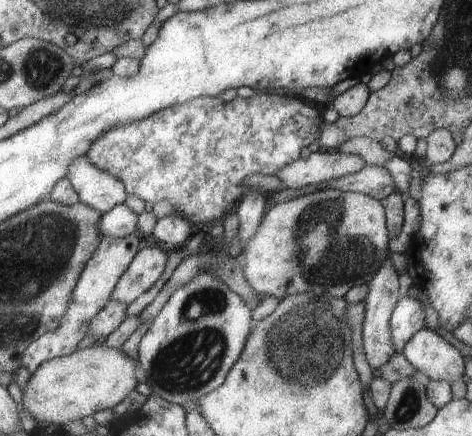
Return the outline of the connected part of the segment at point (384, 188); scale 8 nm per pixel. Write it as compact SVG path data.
M366 165L360 172L333 179L325 188L337 188L346 192L361 192L385 202L395 191L395 181L385 166Z

